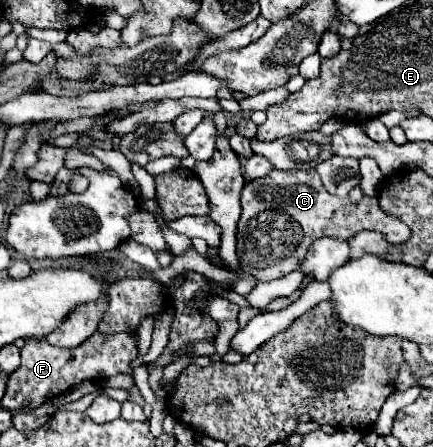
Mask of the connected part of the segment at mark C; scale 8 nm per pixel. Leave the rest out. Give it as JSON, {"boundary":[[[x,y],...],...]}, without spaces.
{"boundary":[[[273,169],[267,177],[249,181],[241,197],[241,219],[237,231],[237,253],[241,271],[251,273],[259,281],[279,279],[295,269],[301,269],[311,241],[319,237],[349,239],[359,231],[381,231],[389,241],[403,243],[409,239],[407,225],[389,217],[375,195],[363,195],[361,201],[335,197],[327,193],[315,169],[309,171],[279,171]]]}

